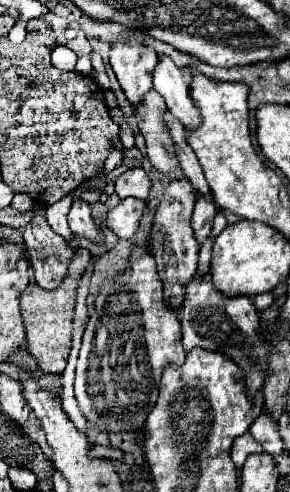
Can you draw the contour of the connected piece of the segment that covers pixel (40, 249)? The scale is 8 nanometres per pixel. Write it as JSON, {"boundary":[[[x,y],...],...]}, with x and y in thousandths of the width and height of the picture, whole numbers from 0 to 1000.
{"boundary":[[[155,421],[121,425],[107,453],[79,465],[79,482],[124,575],[159,589],[190,587],[231,555],[259,510],[231,502],[224,486],[169,461],[155,445]]]}

